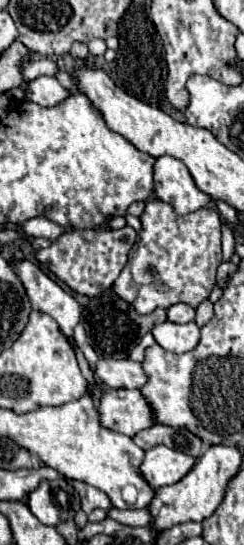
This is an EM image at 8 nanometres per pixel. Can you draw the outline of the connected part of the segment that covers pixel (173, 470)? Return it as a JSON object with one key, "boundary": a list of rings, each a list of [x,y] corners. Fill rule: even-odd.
{"boundary":[[[161,445],[145,451],[145,459],[139,471],[153,489],[159,489],[163,485],[173,485],[179,479],[183,479],[191,471],[195,461],[197,459],[191,455],[185,455],[181,451],[173,451]]]}

